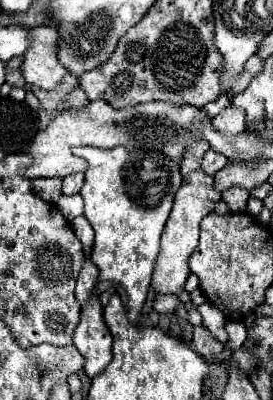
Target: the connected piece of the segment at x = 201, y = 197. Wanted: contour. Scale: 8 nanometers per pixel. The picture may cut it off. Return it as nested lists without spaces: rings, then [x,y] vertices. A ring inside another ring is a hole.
[[[193,170],[183,176],[183,184],[175,194],[173,210],[171,210],[171,216],[169,216],[165,228],[163,228],[163,236],[161,236],[161,250],[159,250],[155,270],[153,270],[153,280],[151,280],[151,286],[155,288],[155,292],[175,294],[177,290],[183,288],[183,284],[189,276],[187,260],[199,242],[199,224],[205,218],[205,214],[209,214],[211,208],[219,200],[221,200],[221,192],[215,190],[213,176],[205,174],[203,170]]]

